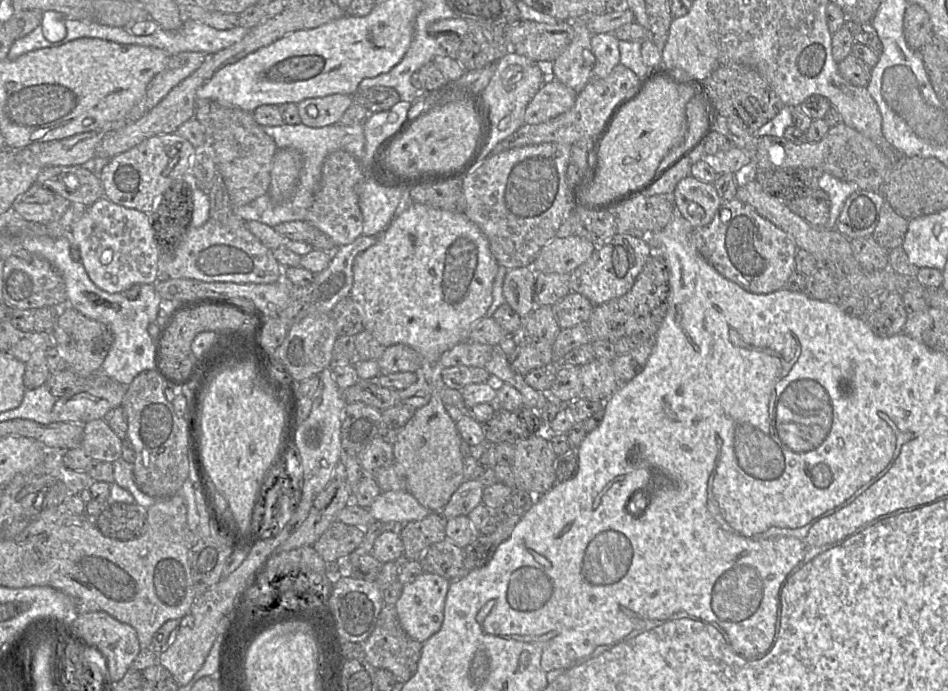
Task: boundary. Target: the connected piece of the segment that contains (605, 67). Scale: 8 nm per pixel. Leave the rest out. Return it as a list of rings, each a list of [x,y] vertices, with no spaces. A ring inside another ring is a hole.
[[[600,33],[591,38],[590,52],[595,56],[593,79],[606,78],[620,63],[619,40],[613,33]]]

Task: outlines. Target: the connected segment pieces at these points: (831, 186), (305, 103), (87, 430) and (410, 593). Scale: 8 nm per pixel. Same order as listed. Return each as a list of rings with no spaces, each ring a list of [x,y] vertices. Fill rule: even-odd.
[[[823,173],[817,181],[817,187],[825,191],[830,199],[830,216],[826,224],[827,229],[835,229],[837,218],[844,206],[846,199],[859,187],[853,182],[846,182],[834,176]]]
[[[332,94],[320,98],[307,98],[297,104],[301,123],[311,128],[321,128],[339,123],[345,111],[352,105],[349,95]],[[309,105],[316,106],[317,117],[313,118],[307,113]]]
[[[104,419],[84,424],[81,446],[93,460],[113,463],[122,454],[122,440]]]
[[[423,572],[415,581],[403,585],[395,603],[398,621],[412,639],[424,643],[439,631],[444,618],[444,603],[450,582],[442,576]]]

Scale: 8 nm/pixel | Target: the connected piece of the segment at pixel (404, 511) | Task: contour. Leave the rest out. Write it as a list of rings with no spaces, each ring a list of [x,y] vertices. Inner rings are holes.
[[[407,490],[381,492],[367,509],[377,522],[388,527],[422,520],[432,512],[420,505]]]

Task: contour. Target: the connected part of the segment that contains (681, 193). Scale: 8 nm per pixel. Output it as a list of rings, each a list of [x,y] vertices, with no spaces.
[[[691,174],[677,183],[671,199],[677,213],[693,228],[704,227],[711,223],[722,204],[713,184],[697,180]]]

